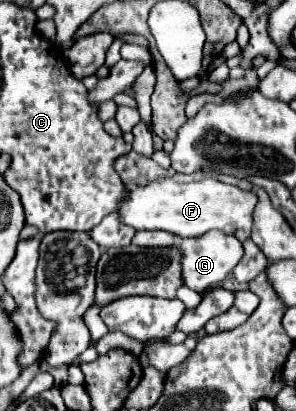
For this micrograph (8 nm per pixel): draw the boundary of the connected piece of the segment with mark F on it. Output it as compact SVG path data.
M197 171L191 175L175 173L169 179L153 181L145 187L125 185L131 195L127 203L119 209L123 223L133 229L143 231L167 231L179 237L201 237L211 229L235 235L239 241L251 237L253 229L253 209L257 205L257 195L253 191L239 189L235 185L221 183L219 179Z

